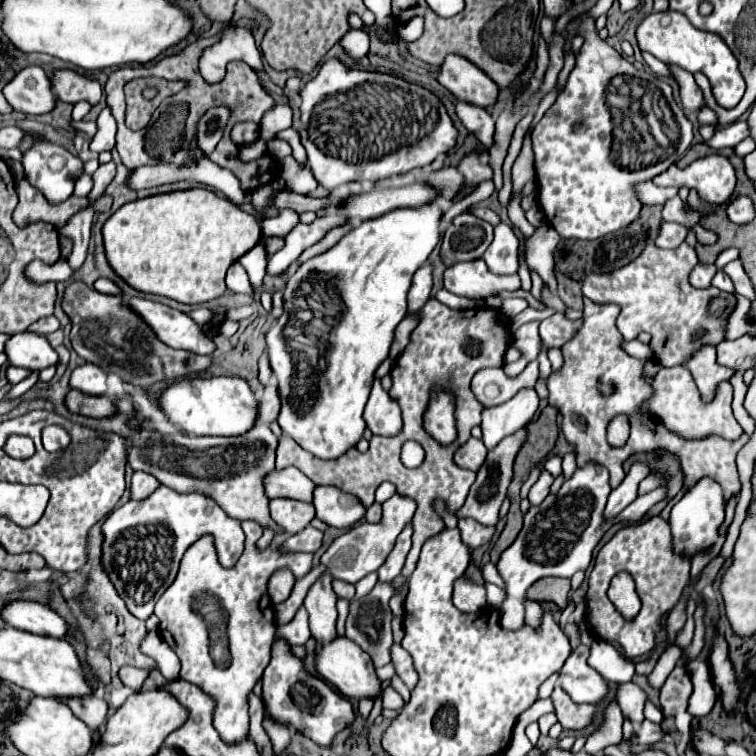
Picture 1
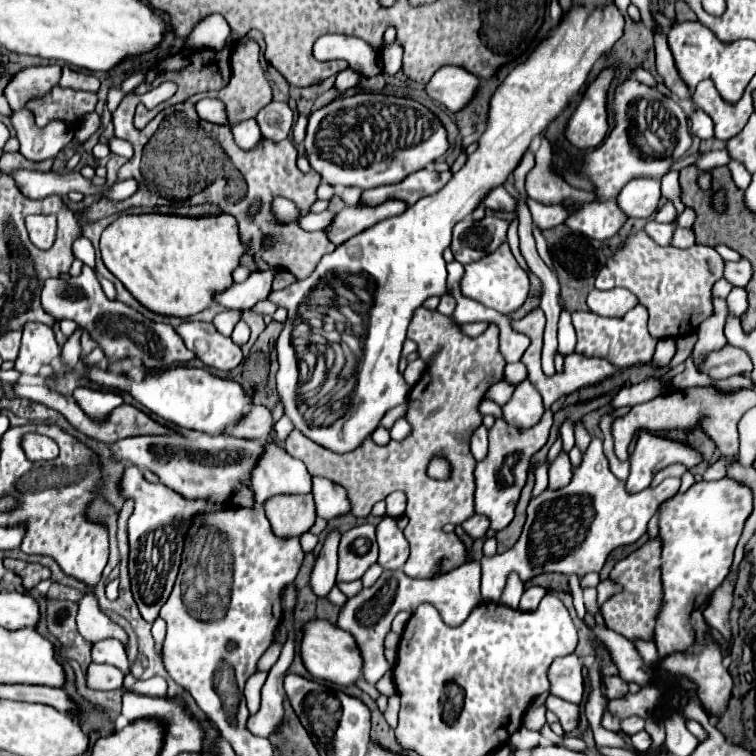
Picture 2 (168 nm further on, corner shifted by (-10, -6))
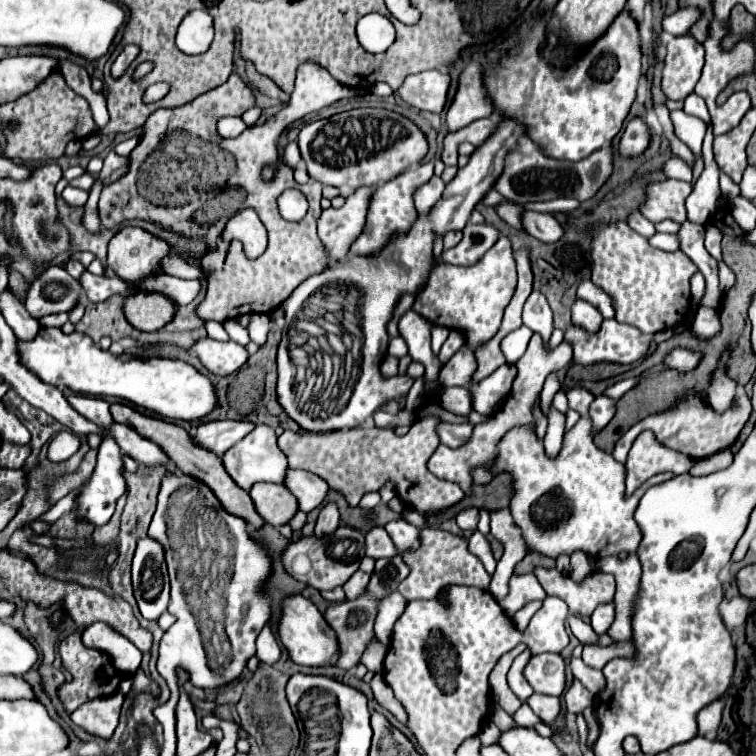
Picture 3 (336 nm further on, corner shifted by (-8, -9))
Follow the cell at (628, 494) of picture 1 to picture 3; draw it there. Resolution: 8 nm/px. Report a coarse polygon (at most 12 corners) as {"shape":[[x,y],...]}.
{"shape":[[740,389],[724,415],[696,393],[650,415],[614,447],[626,463],[634,439],[652,431],[668,449],[700,461],[728,449],[750,417]]}

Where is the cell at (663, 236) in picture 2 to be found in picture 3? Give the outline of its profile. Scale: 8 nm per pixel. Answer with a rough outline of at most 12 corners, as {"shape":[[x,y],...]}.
{"shape":[[640,211],[628,217],[636,233],[652,237],[656,233],[650,223]]}

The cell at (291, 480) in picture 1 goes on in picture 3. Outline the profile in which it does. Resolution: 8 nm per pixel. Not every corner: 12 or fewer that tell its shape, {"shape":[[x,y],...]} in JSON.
{"shape":[[268,425],[224,453],[228,475],[246,491],[284,483],[288,459]]}

